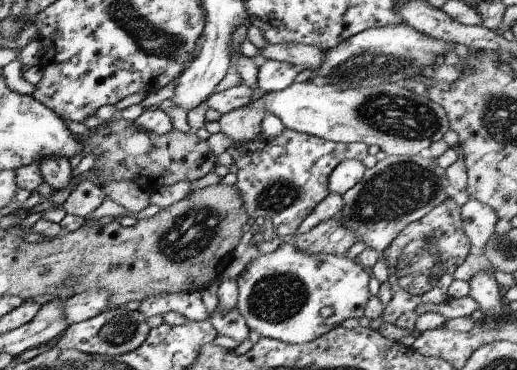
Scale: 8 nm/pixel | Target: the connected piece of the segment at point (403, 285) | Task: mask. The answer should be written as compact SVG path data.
M450 197L429 211L429 214L399 231L389 246L380 253L387 265L387 283L392 296L381 313L383 323L393 325L410 335L417 320L414 313L416 306L425 303L439 305L447 301L449 283L454 281L452 275L471 251L471 243L461 230L460 207Z

